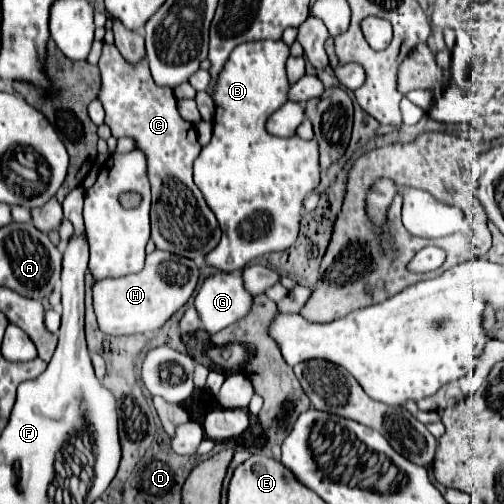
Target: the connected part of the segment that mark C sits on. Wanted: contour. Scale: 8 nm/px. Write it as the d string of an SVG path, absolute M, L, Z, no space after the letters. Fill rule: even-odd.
M105 45L99 69L99 101L105 107L105 123L111 127L115 137L133 137L137 147L143 149L149 159L147 175L153 193L151 239L163 251L203 261L203 257L219 243L221 229L201 191L193 183L193 161L201 153L195 127L181 119L173 91L169 87L155 85L147 61L129 65L115 45Z

